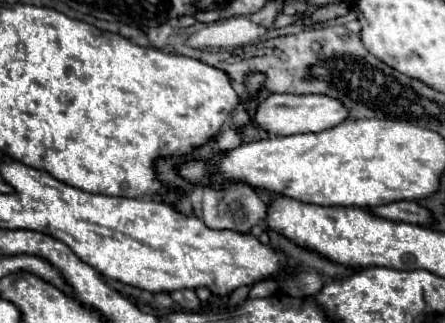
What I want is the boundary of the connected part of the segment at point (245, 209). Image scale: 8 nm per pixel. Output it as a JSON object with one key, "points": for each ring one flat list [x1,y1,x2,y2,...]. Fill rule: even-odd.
{"points":[[205,183,203,187,201,221,209,229,247,233,265,219,267,205,247,183,225,183,221,189]]}

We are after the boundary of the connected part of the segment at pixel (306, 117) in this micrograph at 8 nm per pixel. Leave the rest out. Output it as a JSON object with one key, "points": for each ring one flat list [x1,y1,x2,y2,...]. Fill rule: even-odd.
{"points":[[269,95,257,103,255,121,261,129,273,135,295,135,295,133,317,133,343,123,349,117,349,109,335,97,329,95]]}

